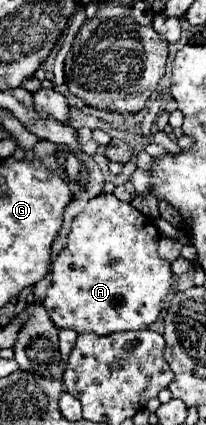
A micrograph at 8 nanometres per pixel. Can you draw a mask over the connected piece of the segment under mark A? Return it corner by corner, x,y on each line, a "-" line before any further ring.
100,194
96,200
90,200
88,208
72,220
68,242
52,264
52,286
42,300
56,328
108,336
114,332
142,330
156,322
174,280
170,262
158,256
158,240
160,234
154,220
138,212
132,204
118,200
114,194

